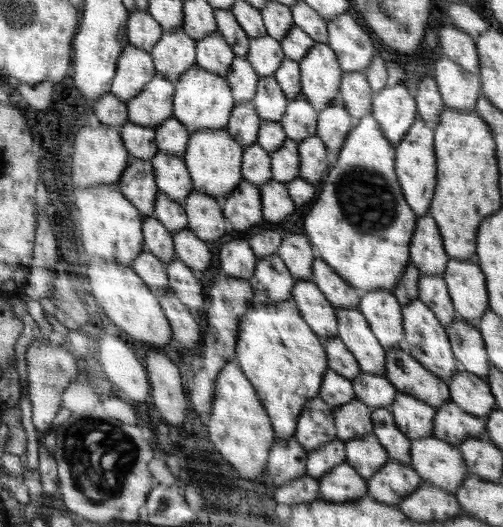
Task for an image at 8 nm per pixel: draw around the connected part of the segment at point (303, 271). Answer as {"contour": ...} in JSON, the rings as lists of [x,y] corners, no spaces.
{"contour":[[[290,234],[281,240],[277,255],[285,262],[292,278],[298,281],[312,281],[314,254],[306,235]]]}

